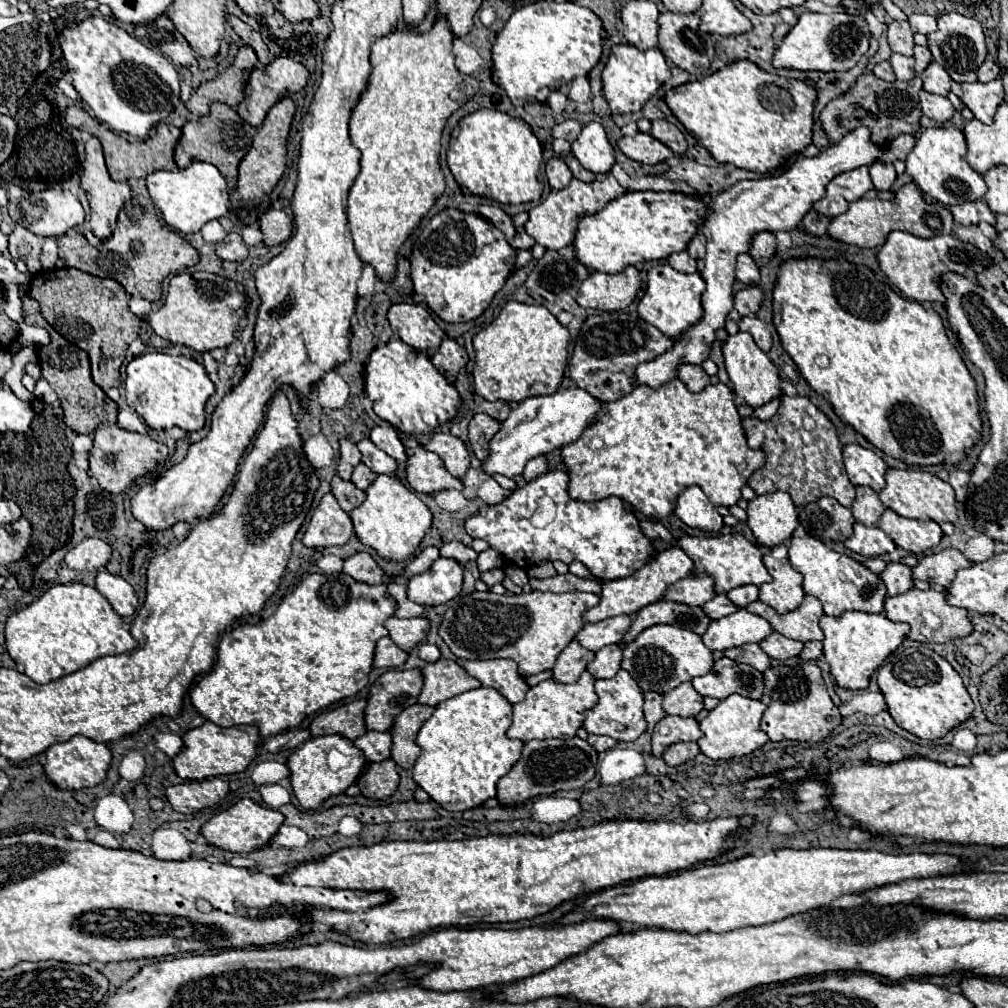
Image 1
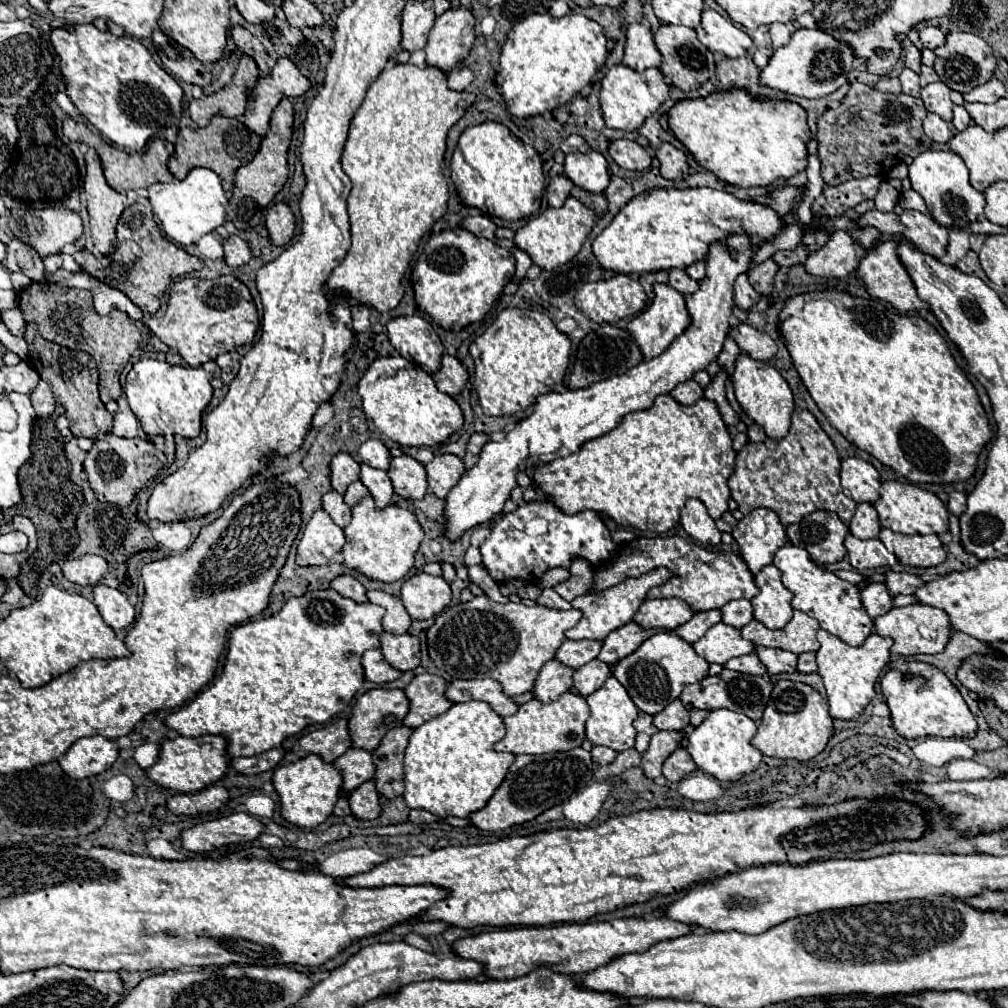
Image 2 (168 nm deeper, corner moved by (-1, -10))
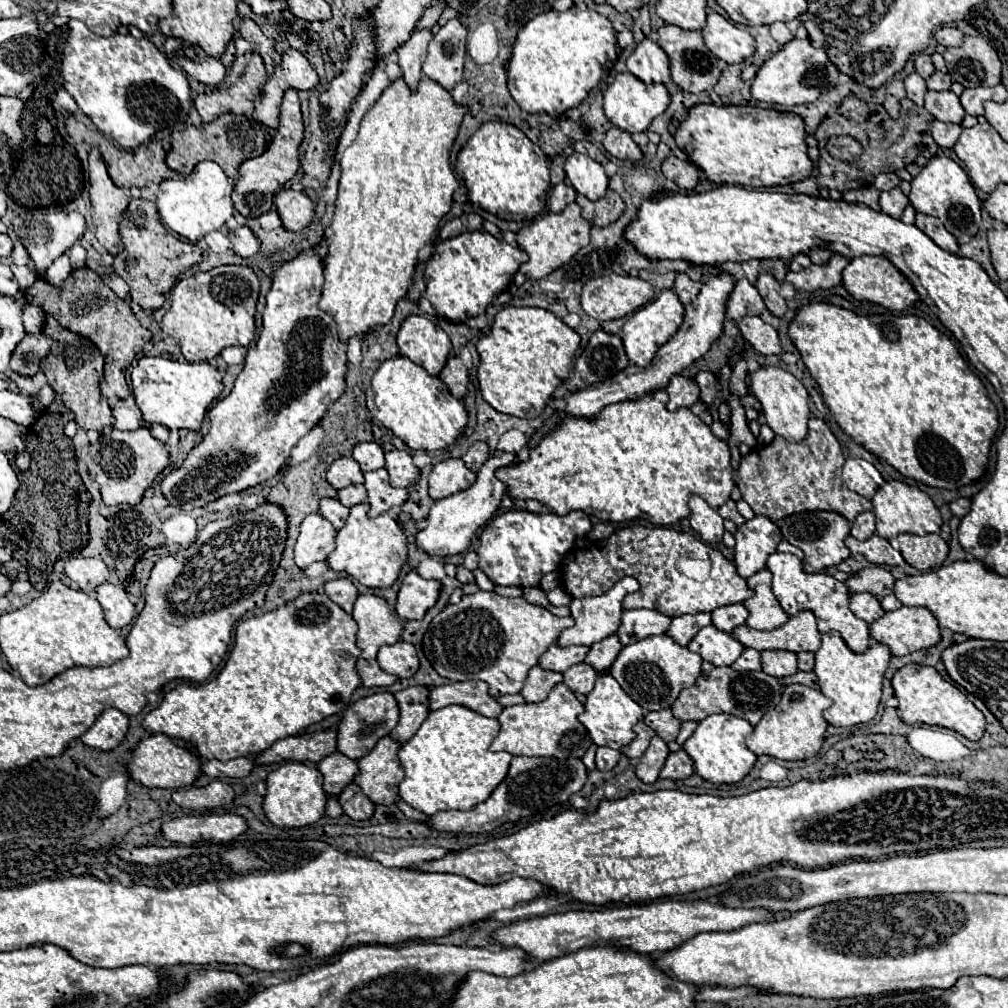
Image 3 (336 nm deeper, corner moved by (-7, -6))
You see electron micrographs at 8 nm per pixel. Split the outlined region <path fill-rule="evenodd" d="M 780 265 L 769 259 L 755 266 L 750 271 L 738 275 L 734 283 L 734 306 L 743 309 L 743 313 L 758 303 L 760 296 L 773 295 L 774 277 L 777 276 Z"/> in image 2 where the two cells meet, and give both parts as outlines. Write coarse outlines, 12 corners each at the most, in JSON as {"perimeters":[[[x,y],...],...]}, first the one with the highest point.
{"perimeters":[[[769,259],[750,266],[747,276],[760,296],[775,291],[780,265]],[[747,272],[734,283],[734,306],[743,313],[758,303],[760,293]]]}

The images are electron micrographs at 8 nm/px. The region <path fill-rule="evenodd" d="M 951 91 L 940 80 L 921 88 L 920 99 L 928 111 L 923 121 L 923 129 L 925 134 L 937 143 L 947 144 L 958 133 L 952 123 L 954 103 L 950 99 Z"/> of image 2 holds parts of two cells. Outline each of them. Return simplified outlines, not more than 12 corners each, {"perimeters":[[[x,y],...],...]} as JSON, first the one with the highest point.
{"perimeters":[[[929,83],[921,88],[928,112],[952,121],[954,103],[945,83]],[[927,112],[923,129],[932,141],[947,144],[958,133],[952,121]]]}

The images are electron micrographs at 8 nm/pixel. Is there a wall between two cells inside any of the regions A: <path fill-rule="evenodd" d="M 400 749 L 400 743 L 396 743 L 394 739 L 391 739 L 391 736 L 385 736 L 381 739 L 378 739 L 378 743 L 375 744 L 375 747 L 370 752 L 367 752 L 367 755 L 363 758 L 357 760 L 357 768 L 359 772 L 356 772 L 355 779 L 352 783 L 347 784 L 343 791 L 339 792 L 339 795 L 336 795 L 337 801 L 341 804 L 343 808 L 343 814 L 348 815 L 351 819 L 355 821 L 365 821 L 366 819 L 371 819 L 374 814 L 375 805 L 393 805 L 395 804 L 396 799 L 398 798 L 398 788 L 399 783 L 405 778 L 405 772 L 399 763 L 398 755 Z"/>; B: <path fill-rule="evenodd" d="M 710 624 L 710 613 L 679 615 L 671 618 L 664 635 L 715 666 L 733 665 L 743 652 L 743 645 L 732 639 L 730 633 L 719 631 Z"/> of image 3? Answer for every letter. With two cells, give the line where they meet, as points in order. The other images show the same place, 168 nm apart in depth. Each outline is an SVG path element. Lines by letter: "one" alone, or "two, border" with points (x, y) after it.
A: two, border (353, 782), (363, 793), (374, 805)
B: two, border (709, 624), (703, 626), (685, 645)

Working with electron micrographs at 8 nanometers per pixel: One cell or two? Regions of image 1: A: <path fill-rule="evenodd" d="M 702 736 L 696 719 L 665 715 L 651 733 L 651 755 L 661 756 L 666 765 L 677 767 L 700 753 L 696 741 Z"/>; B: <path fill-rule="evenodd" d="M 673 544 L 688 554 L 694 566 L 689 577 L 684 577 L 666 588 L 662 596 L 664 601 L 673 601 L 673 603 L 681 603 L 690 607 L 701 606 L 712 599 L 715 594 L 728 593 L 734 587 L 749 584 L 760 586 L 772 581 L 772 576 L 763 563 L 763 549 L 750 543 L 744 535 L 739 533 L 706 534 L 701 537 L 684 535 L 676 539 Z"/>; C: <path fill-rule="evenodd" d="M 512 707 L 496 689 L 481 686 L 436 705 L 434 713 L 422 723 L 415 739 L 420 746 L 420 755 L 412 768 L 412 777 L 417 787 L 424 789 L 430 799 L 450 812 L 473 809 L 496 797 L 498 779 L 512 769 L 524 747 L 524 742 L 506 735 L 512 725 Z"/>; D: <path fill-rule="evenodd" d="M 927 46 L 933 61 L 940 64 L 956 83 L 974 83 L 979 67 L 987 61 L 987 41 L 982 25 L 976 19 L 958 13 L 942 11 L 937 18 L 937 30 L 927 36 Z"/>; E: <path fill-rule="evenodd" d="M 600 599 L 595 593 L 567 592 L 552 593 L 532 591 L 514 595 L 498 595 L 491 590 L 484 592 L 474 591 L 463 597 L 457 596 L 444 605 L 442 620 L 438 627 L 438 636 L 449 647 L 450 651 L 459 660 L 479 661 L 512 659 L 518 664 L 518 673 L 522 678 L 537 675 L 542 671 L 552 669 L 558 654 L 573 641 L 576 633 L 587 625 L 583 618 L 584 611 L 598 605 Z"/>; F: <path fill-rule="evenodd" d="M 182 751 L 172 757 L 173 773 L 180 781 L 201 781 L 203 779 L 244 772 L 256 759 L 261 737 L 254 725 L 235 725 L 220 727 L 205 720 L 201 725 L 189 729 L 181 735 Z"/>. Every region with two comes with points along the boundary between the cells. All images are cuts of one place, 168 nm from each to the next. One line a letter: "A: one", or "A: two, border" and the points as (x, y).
A: two, border (695, 742), (674, 742), (661, 756)
B: two, border (691, 574), (709, 576), (713, 580), (715, 593)
C: one
D: one
E: one
F: one

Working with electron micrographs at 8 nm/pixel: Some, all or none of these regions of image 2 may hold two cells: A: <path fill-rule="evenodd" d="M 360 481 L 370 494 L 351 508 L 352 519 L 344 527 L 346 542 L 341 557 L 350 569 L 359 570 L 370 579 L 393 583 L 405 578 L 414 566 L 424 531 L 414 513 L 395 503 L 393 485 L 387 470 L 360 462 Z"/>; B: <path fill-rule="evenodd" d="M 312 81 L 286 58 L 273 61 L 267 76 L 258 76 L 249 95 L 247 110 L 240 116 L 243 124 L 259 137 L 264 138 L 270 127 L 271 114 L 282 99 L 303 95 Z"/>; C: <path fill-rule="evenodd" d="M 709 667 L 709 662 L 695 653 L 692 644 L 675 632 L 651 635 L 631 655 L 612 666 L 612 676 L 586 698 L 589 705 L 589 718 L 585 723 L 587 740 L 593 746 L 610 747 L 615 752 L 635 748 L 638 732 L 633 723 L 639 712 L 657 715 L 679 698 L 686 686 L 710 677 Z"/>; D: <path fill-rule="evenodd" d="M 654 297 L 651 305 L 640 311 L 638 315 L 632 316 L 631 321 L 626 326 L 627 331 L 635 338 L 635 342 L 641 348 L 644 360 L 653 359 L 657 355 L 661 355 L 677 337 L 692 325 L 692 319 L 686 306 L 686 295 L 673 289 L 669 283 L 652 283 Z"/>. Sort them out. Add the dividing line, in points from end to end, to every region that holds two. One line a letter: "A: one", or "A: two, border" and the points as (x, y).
A: two, border (370, 493), (378, 507), (384, 507), (393, 501)
B: one
C: two, border (611, 676), (624, 688), (632, 702), (640, 710)
D: one

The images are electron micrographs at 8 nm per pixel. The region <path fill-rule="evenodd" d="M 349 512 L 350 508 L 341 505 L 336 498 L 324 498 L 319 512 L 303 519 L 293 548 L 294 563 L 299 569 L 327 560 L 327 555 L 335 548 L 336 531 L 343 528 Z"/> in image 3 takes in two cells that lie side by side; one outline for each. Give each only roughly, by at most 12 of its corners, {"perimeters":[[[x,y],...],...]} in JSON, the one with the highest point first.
{"perimeters":[[[336,498],[321,499],[319,515],[336,531],[343,528],[350,508]],[[319,513],[300,523],[294,563],[325,562],[336,530]]]}

